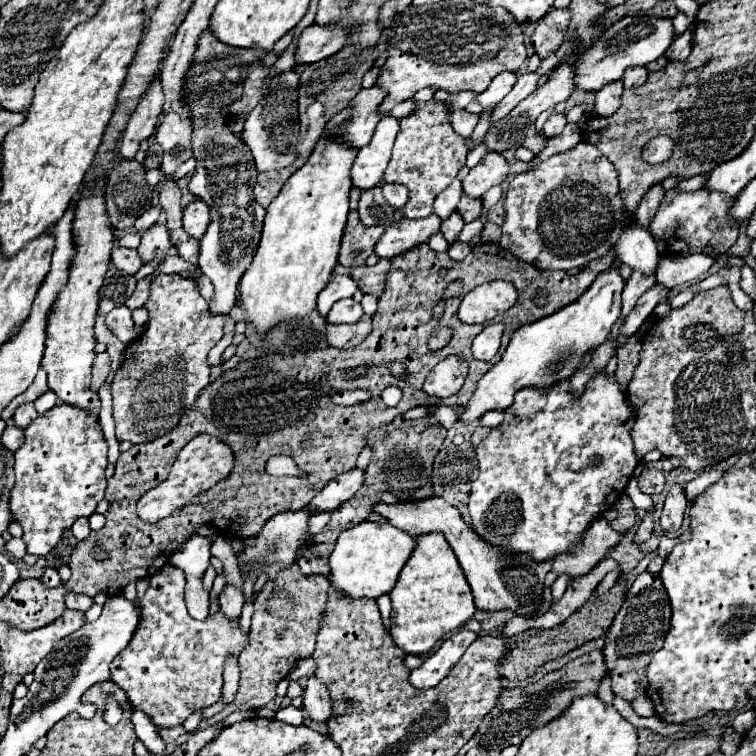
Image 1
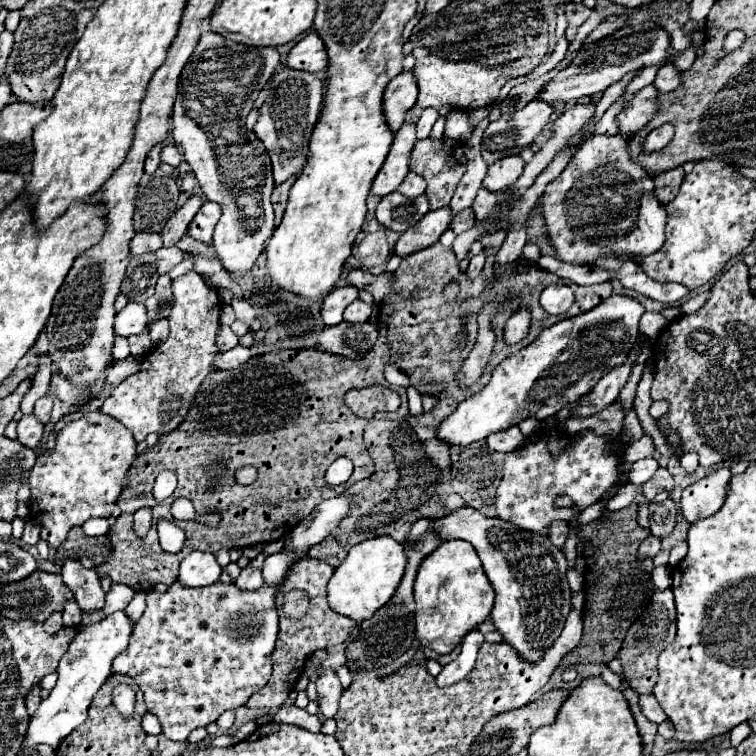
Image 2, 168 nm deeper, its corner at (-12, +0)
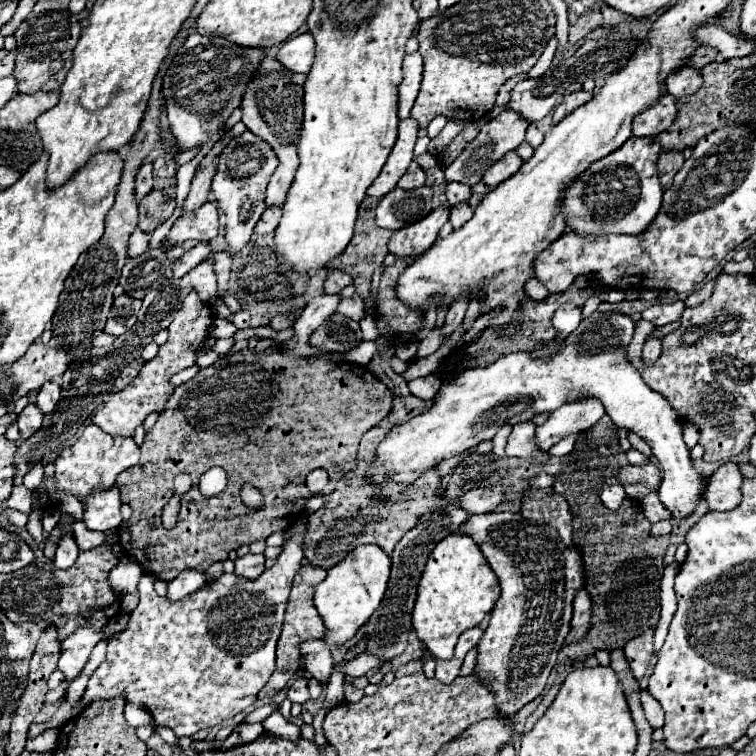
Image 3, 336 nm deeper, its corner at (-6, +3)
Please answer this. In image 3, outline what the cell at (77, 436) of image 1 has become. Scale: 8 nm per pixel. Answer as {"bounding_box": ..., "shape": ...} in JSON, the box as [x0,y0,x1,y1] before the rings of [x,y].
{"bounding_box":[44,424,140,504],"shape":[[[88,424],[82,438],[68,450],[64,450],[58,460],[54,462],[56,466],[56,476],[54,478],[44,478],[48,496],[54,498],[56,492],[72,492],[76,498],[84,504],[86,496],[90,494],[92,488],[96,486],[106,486],[110,488],[116,482],[116,476],[124,472],[126,468],[138,464],[140,458],[140,448],[132,438],[122,438],[122,436],[110,436],[102,432],[96,424]]]}

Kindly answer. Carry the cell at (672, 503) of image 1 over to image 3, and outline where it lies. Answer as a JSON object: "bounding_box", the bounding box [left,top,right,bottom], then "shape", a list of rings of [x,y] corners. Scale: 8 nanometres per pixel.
{"bounding_box":[704,462,742,510],"shape":[[[726,462],[722,464],[708,480],[708,488],[704,494],[704,500],[708,502],[710,510],[734,510],[742,500],[742,480],[738,464]]]}

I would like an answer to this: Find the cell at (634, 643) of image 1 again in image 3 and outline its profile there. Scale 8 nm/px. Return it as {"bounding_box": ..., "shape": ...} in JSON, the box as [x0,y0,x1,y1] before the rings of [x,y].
{"bounding_box":[624,630,654,680],"shape":[[[646,630],[642,636],[632,638],[630,642],[626,642],[624,646],[624,654],[626,660],[632,668],[632,674],[636,676],[636,680],[644,678],[644,672],[648,668],[648,662],[652,658],[652,646],[654,646],[654,630]]]}

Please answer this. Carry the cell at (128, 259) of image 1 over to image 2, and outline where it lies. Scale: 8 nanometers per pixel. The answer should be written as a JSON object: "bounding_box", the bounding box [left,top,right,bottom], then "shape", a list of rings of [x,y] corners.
{"bounding_box":[154,247,182,275],"shape":[[[172,247],[172,249],[158,249],[154,251],[154,267],[156,267],[156,273],[164,275],[168,273],[174,265],[178,265],[182,261],[182,251],[178,247]]]}

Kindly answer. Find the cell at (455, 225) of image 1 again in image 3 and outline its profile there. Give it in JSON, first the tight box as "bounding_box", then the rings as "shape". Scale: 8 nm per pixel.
{"bounding_box":[450,202,474,228],"shape":[[[462,202],[462,204],[458,204],[458,206],[454,206],[454,208],[450,210],[450,222],[452,222],[454,228],[464,226],[472,216],[474,216],[474,210],[470,208],[468,202]]]}

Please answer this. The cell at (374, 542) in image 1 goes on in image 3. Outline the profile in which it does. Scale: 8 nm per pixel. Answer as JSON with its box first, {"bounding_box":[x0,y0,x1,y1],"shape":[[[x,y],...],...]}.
{"bounding_box":[314,544,392,646],"shape":[[[364,544],[364,546],[358,546],[342,562],[338,562],[334,568],[328,570],[328,576],[316,586],[314,606],[320,618],[324,620],[324,626],[326,626],[324,640],[330,646],[346,644],[350,638],[356,636],[358,628],[364,626],[366,620],[374,614],[374,610],[378,608],[386,592],[390,566],[392,562],[382,552],[382,548],[376,548],[374,544]]]}

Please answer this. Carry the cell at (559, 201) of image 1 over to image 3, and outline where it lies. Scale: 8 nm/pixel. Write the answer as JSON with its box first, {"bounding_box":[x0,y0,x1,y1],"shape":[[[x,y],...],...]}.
{"bounding_box":[562,136,662,236],"shape":[[[654,136],[630,138],[622,148],[594,162],[570,188],[562,202],[562,214],[566,216],[568,230],[578,236],[596,236],[602,232],[638,236],[656,218],[662,204],[662,186],[658,182],[656,160],[662,152],[660,142]]]}

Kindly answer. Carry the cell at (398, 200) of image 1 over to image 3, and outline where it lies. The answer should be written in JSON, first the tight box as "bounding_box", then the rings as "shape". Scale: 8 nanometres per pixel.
{"bounding_box":[398,162,426,190],"shape":[[[412,162],[410,164],[410,168],[408,168],[408,172],[400,178],[400,182],[398,182],[398,188],[404,188],[404,190],[412,190],[412,188],[418,188],[418,186],[422,186],[426,182],[426,172],[416,164],[416,162]]]}

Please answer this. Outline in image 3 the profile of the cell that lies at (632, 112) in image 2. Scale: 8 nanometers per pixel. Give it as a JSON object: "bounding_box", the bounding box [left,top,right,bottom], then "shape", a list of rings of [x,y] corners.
{"bounding_box":[632,94,678,136],"shape":[[[666,94],[660,98],[660,102],[656,106],[638,114],[632,122],[634,136],[656,136],[660,132],[666,132],[676,120],[676,114],[678,114],[676,104],[678,104],[678,100],[670,94]]]}

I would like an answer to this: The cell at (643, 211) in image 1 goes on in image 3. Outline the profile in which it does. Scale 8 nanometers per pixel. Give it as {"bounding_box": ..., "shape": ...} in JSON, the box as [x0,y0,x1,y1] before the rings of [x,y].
{"bounding_box":[658,150,684,188],"shape":[[[664,150],[658,158],[658,172],[660,172],[660,184],[662,188],[670,188],[670,182],[674,178],[674,174],[678,172],[678,168],[682,168],[684,164],[684,154],[678,150]]]}

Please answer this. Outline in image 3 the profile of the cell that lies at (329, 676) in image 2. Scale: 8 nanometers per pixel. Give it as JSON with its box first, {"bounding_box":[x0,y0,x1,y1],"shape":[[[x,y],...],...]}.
{"bounding_box":[300,640,334,686],"shape":[[[304,640],[300,644],[300,656],[304,660],[304,670],[326,686],[330,672],[334,668],[330,646],[324,640]]]}

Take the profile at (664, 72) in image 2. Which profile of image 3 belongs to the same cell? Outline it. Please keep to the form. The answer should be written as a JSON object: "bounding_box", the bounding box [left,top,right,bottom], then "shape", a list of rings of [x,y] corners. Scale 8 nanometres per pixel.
{"bounding_box":[666,68,704,98],"shape":[[[682,68],[678,72],[674,72],[668,80],[666,80],[666,88],[674,98],[682,98],[688,94],[694,94],[700,90],[700,86],[704,84],[700,70],[696,68]]]}

